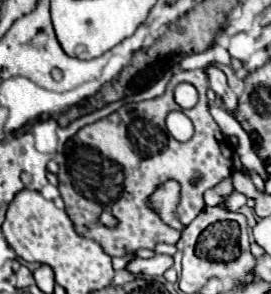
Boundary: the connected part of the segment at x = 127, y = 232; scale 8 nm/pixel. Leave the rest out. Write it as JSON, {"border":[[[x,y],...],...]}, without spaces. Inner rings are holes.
{"border":[[[179,71],[171,77],[161,97],[139,103],[125,103],[111,115],[81,127],[65,143],[65,161],[57,173],[57,189],[65,203],[67,215],[81,237],[97,241],[101,249],[111,257],[123,257],[129,251],[153,249],[157,243],[175,243],[179,239],[181,233],[167,227],[145,199],[165,179],[177,179],[181,183],[181,201],[177,205],[177,215],[179,221],[187,225],[205,207],[203,193],[207,191],[207,187],[217,185],[223,177],[233,173],[233,151],[225,135],[221,135],[213,117],[209,115],[207,89],[209,81],[205,71]],[[179,83],[191,83],[197,89],[199,101],[193,109],[183,109],[175,103],[173,91]],[[177,109],[189,113],[189,119],[195,125],[195,135],[187,143],[179,143],[177,139],[173,139],[165,127],[167,113]],[[103,159],[107,159],[105,173]],[[117,165],[121,165],[123,171],[119,171]],[[197,175],[199,181],[193,183]],[[103,211],[109,211],[117,219],[115,227],[99,225],[97,217]]]}

